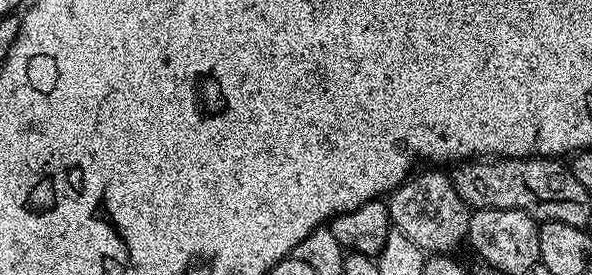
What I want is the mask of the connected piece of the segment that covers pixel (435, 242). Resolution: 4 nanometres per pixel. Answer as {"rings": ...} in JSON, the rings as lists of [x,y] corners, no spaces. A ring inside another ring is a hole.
{"rings":[[[427,167],[424,173],[416,172],[390,194],[387,210],[391,213],[391,223],[400,229],[424,254],[451,253],[457,245],[463,245],[472,210],[457,195],[446,172],[438,173],[438,168]]]}

